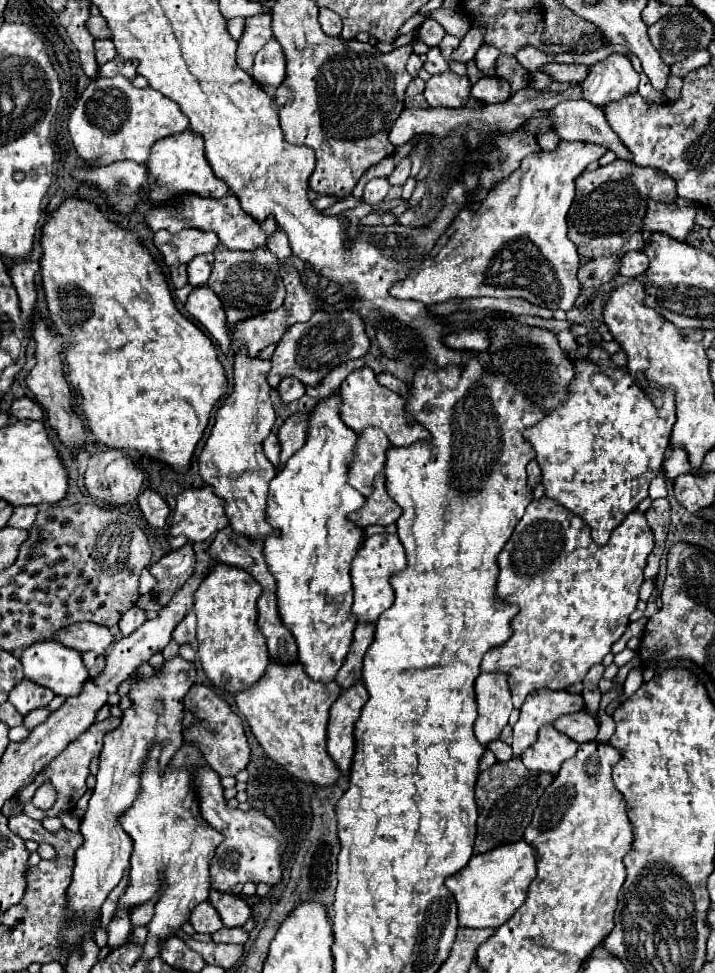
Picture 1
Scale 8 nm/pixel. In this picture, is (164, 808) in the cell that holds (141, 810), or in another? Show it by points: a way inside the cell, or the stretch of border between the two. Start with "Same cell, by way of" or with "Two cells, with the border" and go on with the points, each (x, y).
Same cell, by way of (153, 810)

